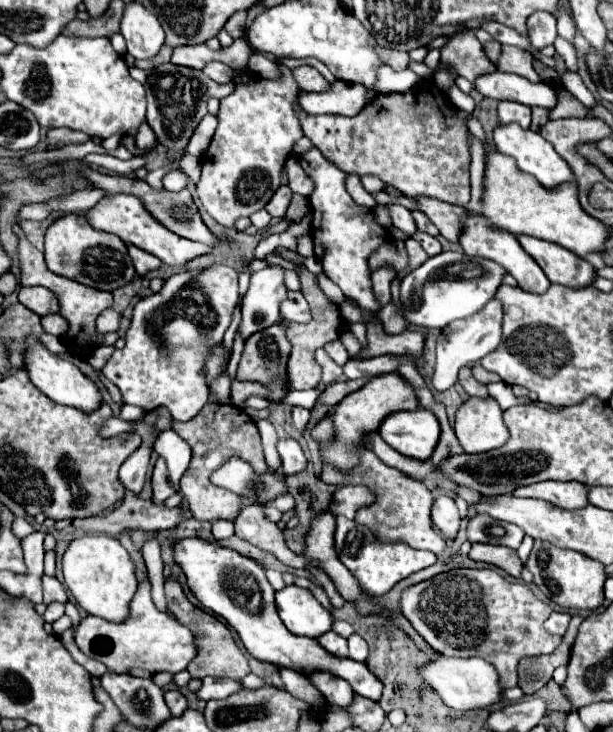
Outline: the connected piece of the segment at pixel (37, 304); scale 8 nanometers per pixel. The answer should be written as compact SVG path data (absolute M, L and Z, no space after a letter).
M34 286L34 288L20 288L18 292L20 302L30 308L32 312L46 316L46 314L58 314L58 296L52 290Z

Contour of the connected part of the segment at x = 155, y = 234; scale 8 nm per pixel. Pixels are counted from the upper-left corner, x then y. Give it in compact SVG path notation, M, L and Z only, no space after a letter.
M116 194L112 198L102 198L92 210L88 210L86 218L96 230L116 234L126 244L134 244L134 246L154 254L156 258L160 258L164 264L168 264L172 268L184 268L186 262L212 252L212 246L204 246L204 244L180 238L176 234L170 234L170 230L166 230L162 224L158 224L158 222L154 222L154 218L150 218L144 204L140 202L140 198L130 196L130 194Z

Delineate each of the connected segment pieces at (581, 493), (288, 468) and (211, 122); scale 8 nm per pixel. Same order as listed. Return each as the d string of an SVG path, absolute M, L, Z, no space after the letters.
M538 482L530 486L522 486L512 492L514 496L526 496L526 498L540 498L546 500L558 508L574 510L588 504L588 486L580 482Z
M278 440L276 444L280 460L282 460L282 470L286 476L290 474L298 474L306 468L306 456L300 448L300 444L296 440Z
M206 114L202 118L202 122L196 126L196 130L194 130L194 134L186 146L186 152L192 156L202 156L212 142L216 126L218 126L218 118L214 114Z

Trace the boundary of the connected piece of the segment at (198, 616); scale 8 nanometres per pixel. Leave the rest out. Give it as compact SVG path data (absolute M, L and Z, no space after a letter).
M166 580L164 584L166 590L166 600L168 600L168 610L176 616L180 624L186 624L186 628L192 630L196 644L198 644L198 656L188 664L188 672L192 678L206 678L206 676L218 676L218 678L244 678L250 672L250 666L240 652L238 644L234 642L230 630L218 622L212 614L206 614L204 610L192 606L188 598L182 592L182 586L176 580Z

